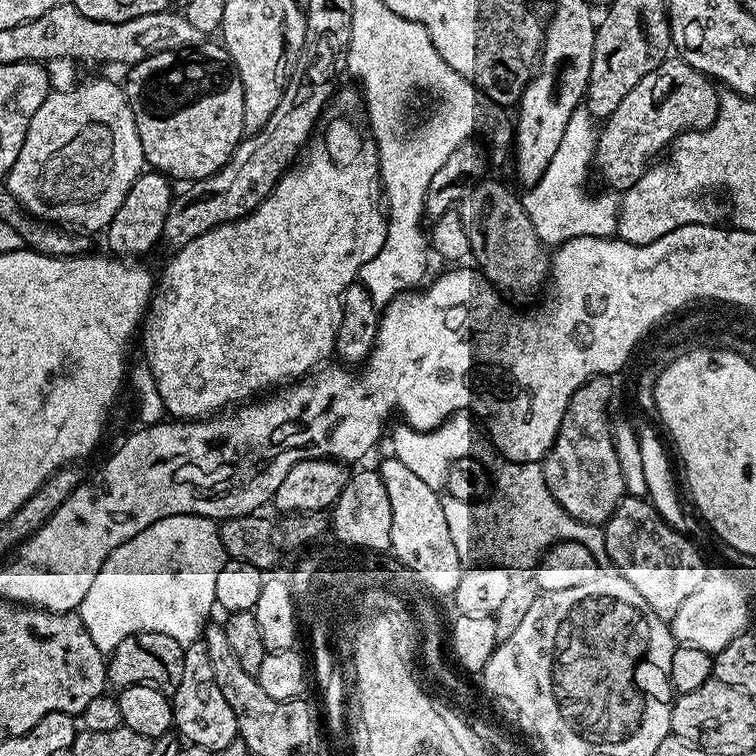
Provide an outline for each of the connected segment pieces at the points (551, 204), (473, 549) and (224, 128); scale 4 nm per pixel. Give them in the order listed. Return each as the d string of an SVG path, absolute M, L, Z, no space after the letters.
M587 107L577 108L566 126L566 134L562 134L562 143L558 145L554 158L550 158L550 166L546 166L542 178L538 178L538 182L525 191L528 193L523 193L526 214L538 234L540 243L545 246L559 246L567 240L587 236L616 236L620 217L620 196L612 190L592 193L584 189L588 171L591 173L594 168L597 135L597 121L589 114Z
M495 451L479 453L478 459L485 465L491 475L491 491L487 498L473 501L458 501L447 494L441 495L442 510L446 514L446 527L450 530L450 538L458 550L458 558L466 566L503 566L509 570L535 565L540 557L555 544L569 540L578 542L594 554L594 562L601 570L612 568L612 560L606 554L606 538L603 527L599 524L587 524L562 510L562 506L550 494L550 486L546 486L544 469L539 463L519 464L513 460L505 460Z
M205 42L196 45L195 48L178 48L174 52L163 52L162 54L154 54L147 56L142 62L131 65L127 69L128 81L123 81L122 87L130 110L134 114L134 122L138 126L138 138L142 142L142 154L144 155L145 165L149 169L157 172L163 172L169 178L184 180L183 182L191 182L193 180L201 180L215 172L223 166L226 161L234 154L234 150L240 141L244 139L246 133L244 131L244 123L242 122L242 106L244 105L244 95L242 94L242 82L236 73L236 67L232 65L232 59L228 56L223 43Z

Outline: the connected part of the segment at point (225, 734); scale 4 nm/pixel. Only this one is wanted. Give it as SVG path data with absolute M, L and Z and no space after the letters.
M203 642L191 644L189 648L184 649L182 682L178 682L178 690L171 693L170 699L175 731L188 744L197 744L215 754L222 750L222 746L238 738L238 722L234 718L234 710L230 710L230 702L222 698L222 690L218 690L218 682L214 682L210 654Z

